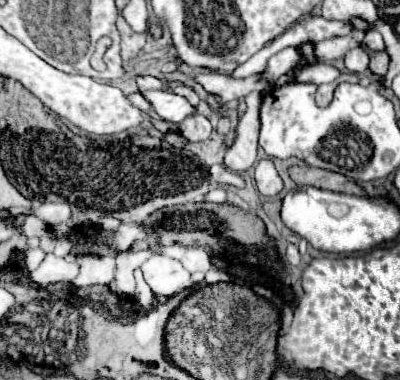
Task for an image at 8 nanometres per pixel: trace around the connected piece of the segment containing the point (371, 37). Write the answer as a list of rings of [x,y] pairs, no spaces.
[[[366,32],[366,36],[364,36],[364,50],[368,54],[384,50],[384,40],[382,40],[380,32]]]

